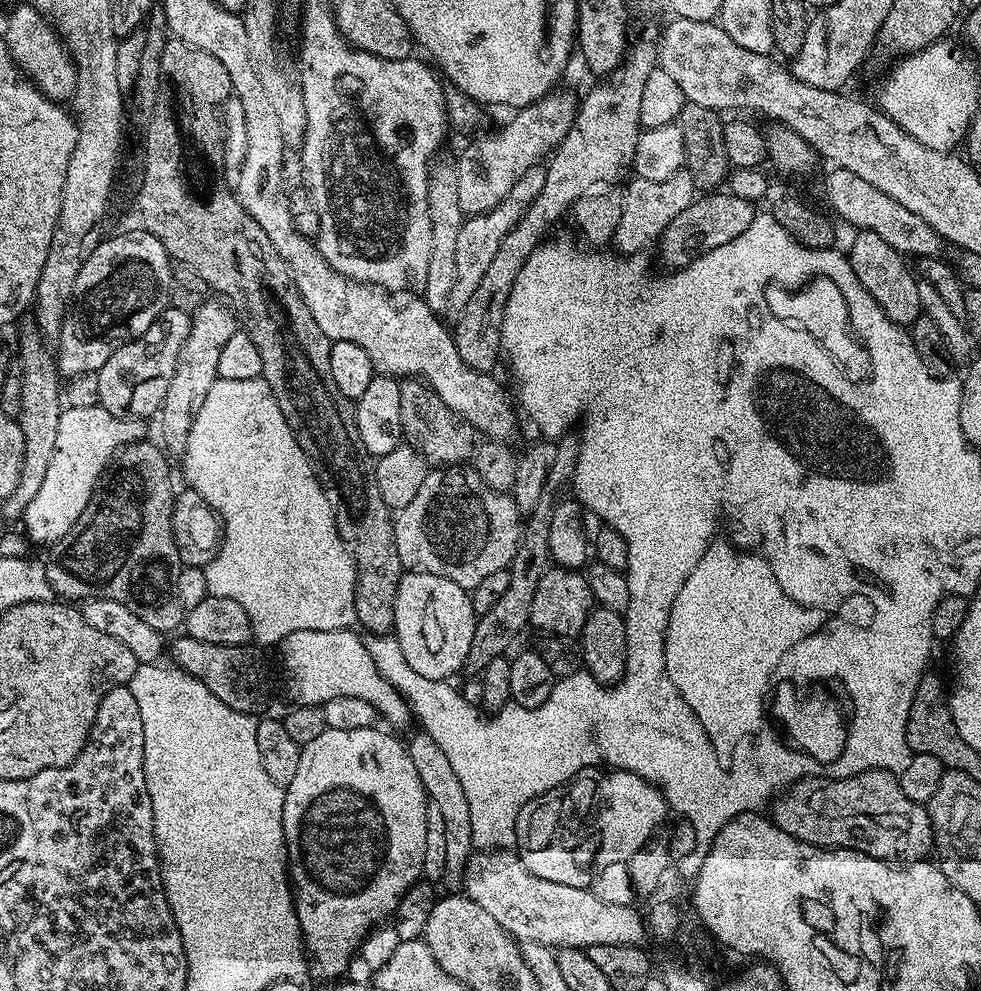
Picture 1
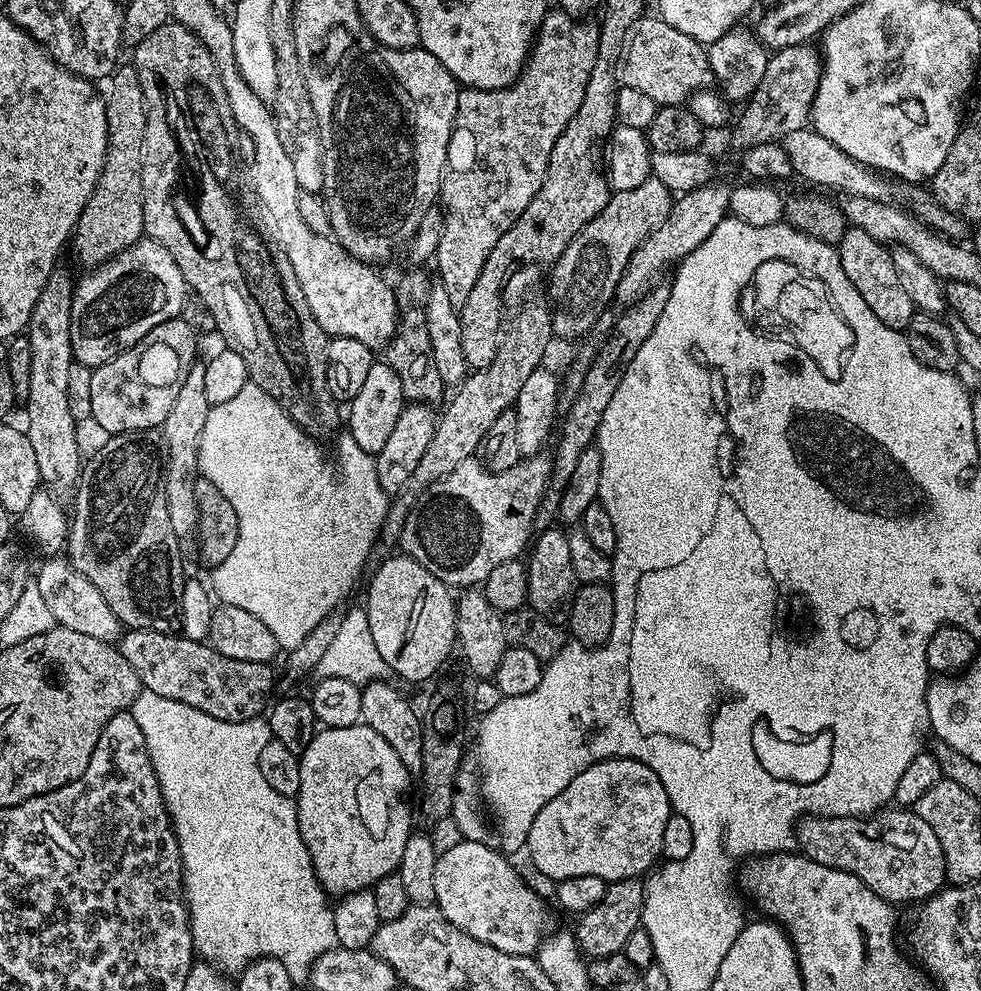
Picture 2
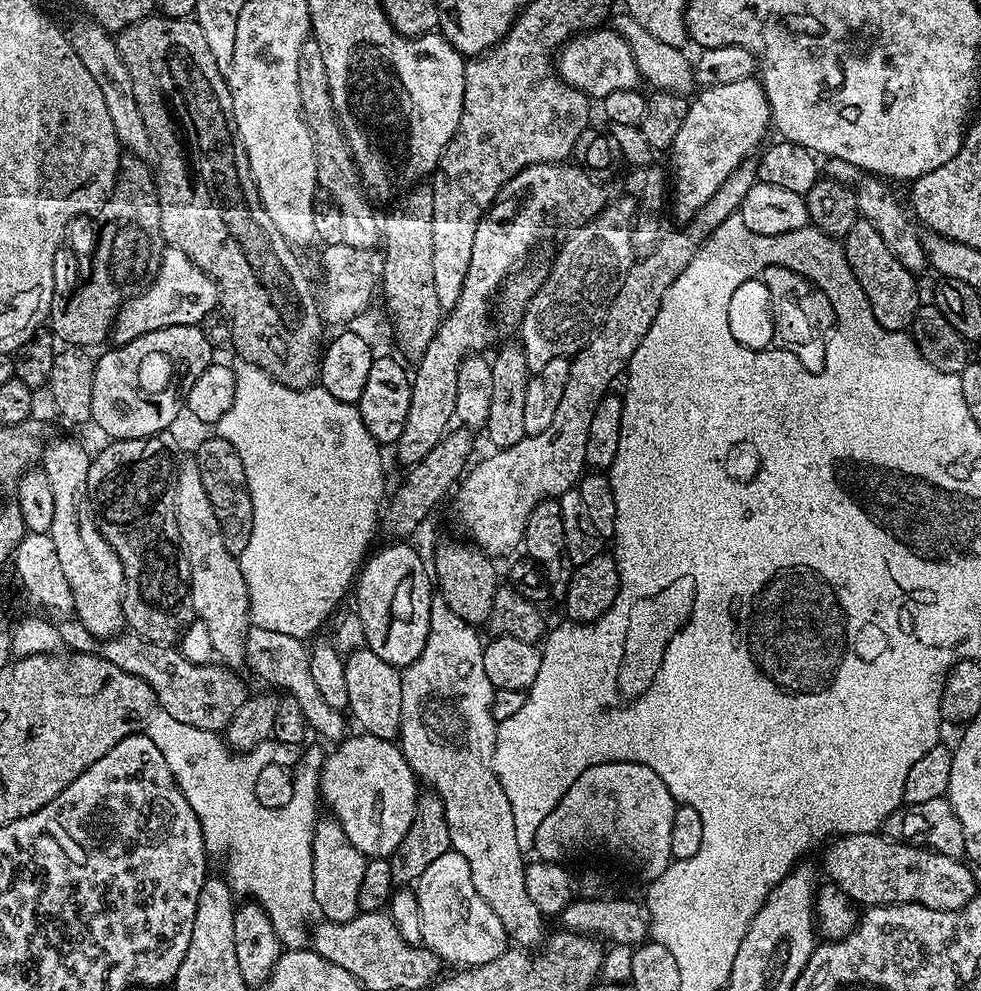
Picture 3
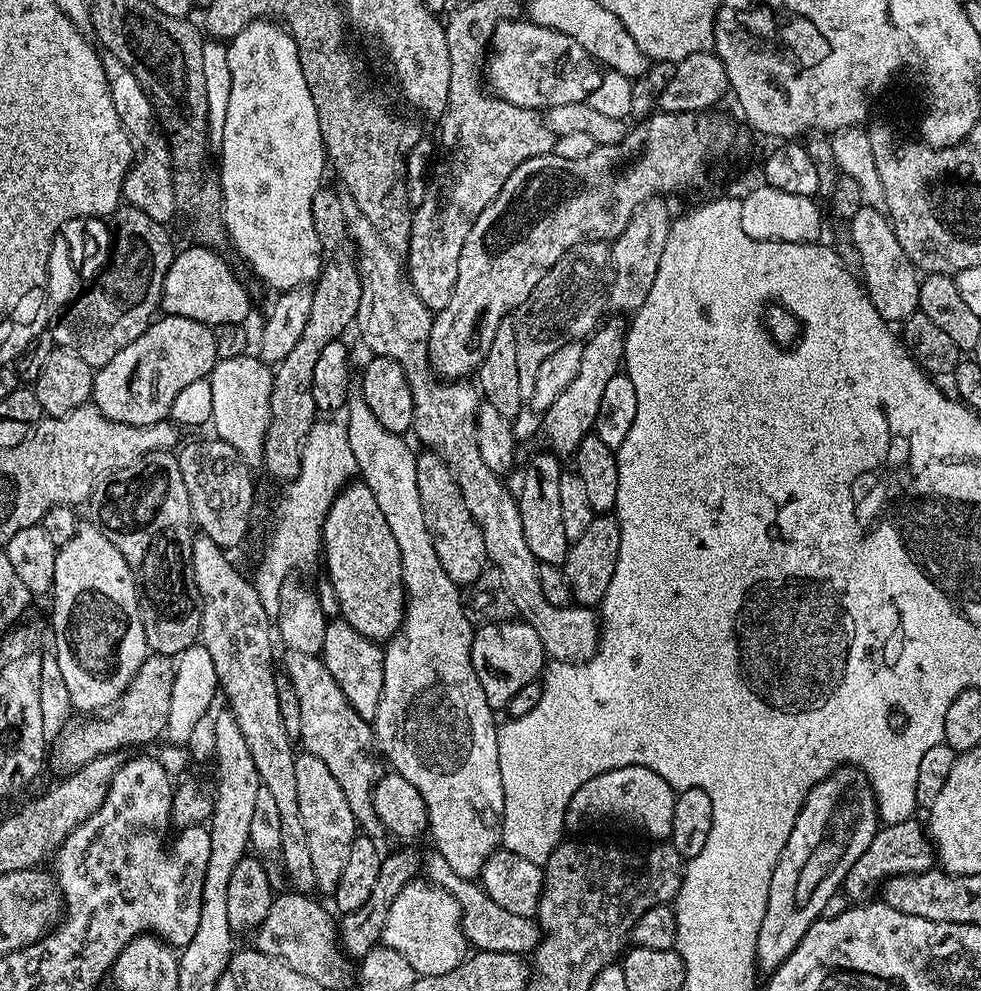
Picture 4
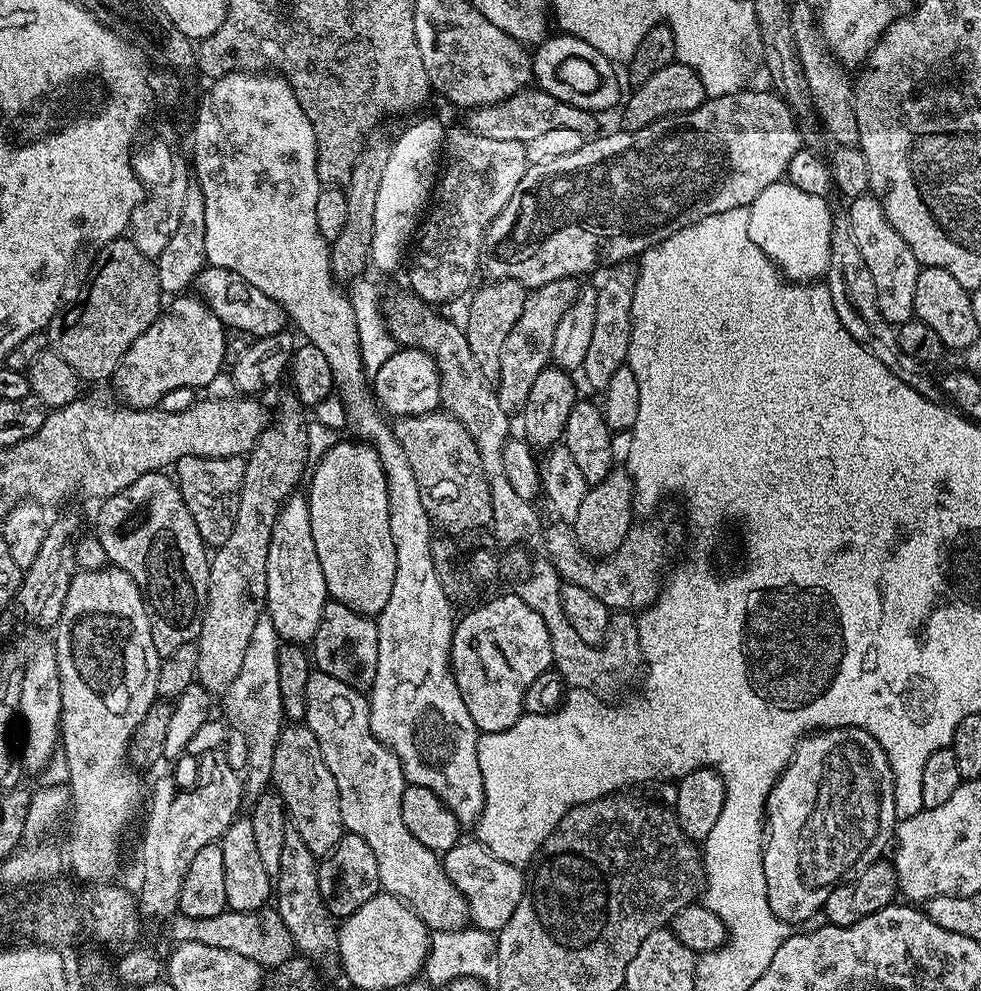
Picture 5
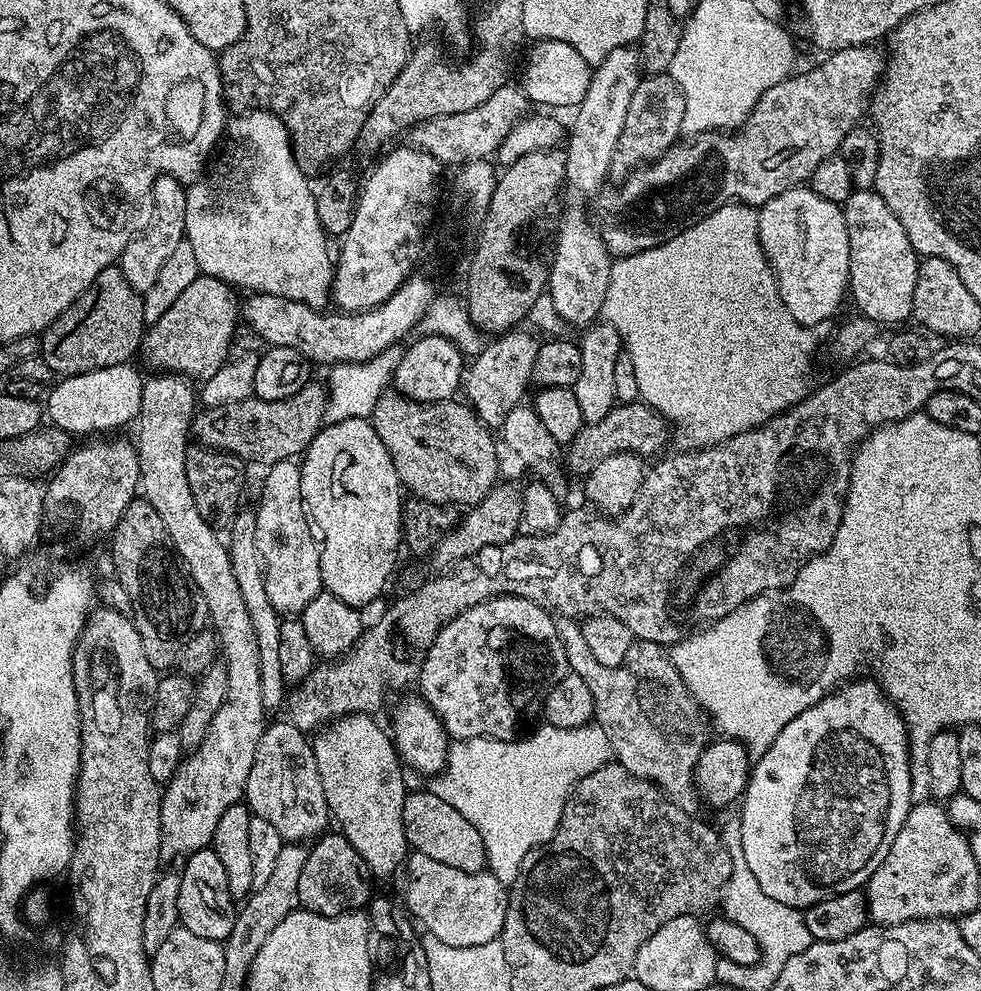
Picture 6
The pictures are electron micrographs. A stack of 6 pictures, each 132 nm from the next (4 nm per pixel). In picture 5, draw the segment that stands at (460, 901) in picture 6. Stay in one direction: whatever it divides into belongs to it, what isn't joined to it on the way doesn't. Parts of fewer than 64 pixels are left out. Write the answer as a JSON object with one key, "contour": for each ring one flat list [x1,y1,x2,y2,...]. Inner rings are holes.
{"contour":[[462,840,443,853,444,872,467,902,471,923,491,933,499,932,510,920,521,901,526,887,526,876,517,865,497,859,477,840]]}

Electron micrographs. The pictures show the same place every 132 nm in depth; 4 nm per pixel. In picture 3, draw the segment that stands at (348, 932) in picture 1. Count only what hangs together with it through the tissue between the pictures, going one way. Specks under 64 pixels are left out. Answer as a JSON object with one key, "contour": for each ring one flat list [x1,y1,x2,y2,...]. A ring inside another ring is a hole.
{"contour":[[349,735,333,747,336,748,333,752,329,751,325,755,324,765,318,769,320,794,323,803,328,803,328,808,332,811,329,813,342,826,346,838,361,854,366,858,388,858,405,837,406,830,410,830,418,795,418,777,406,762,403,752,391,739,359,735]]}

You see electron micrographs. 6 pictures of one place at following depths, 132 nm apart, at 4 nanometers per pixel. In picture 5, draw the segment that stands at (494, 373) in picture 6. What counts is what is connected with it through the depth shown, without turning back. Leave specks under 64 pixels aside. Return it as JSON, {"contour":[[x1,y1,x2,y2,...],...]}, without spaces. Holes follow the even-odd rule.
{"contour":[[572,278,555,280,546,282,546,286,529,291,526,306,522,306,522,318,514,322,514,330,510,330,500,351,500,375,494,387,504,412,523,413,526,397,530,395,530,386,534,386,534,378,538,378,538,374,542,374,542,370,549,367,554,346,554,330,558,330,562,314,566,314,566,310,570,310,570,306,576,301,576,283,577,281]]}

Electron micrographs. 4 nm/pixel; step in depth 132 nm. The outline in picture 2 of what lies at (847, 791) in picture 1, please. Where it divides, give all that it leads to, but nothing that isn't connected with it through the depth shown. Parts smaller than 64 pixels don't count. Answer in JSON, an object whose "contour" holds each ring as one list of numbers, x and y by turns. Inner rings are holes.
{"contour":[[888,806,867,817,858,816,814,816,807,815,799,821,796,829,798,848,803,855,809,856,822,866,830,866,834,870,846,870,874,890,884,900,894,906,908,904,911,900,923,902,931,900,946,884,944,871,944,851,930,826,915,811,905,810,900,806]]}

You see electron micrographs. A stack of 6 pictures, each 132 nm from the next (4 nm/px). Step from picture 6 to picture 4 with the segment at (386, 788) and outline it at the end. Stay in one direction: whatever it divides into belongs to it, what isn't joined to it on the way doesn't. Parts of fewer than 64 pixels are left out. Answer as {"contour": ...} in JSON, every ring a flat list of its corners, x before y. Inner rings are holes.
{"contour":[[293,648,287,649,283,654,283,675,290,678,302,706,299,743,303,751,314,754,314,758,322,758,322,763,330,769,330,774,334,774,338,786,342,786,342,794,346,794,346,802,350,802,350,810,354,810,359,831,373,838,384,836,385,828,372,804,376,784,382,777,382,760,378,755,373,725,364,720,358,710,354,710,354,706,350,706,346,694,338,690,338,682,330,678,330,670,326,670,320,656,302,654,302,650],[432,854,429,860,427,858,426,870,427,866,427,879,446,889,460,903,460,925,464,931,465,941,473,949,481,952,518,953,523,956,535,953,543,936,540,923,535,917,520,916,501,908,476,880,467,880,454,874,454,869,446,862,446,858,438,854]]}

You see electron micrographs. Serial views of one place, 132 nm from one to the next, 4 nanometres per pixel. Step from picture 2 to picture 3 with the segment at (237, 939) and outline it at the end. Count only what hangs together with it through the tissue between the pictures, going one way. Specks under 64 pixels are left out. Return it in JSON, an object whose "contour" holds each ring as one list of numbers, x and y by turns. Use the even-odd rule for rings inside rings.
{"contour":[[153,711,146,721,146,734,162,750,162,758,166,758,166,766,170,766,170,774,174,774,176,785,182,790,186,802,194,810,198,822,202,826,204,846,209,853,224,852,228,859,226,881,233,893,251,898,266,910,274,930,278,934,281,945,285,949,302,948,309,943,308,919,317,915,314,902,314,830,318,813,316,803,321,803,320,778,318,769,324,765,325,749,308,748,304,752,304,773,297,775,292,781,294,794,290,802,281,808,267,808,258,802,256,783,262,766,270,762,267,743,258,745,249,752,237,754,217,733,207,732,195,726,178,722,164,711]]}

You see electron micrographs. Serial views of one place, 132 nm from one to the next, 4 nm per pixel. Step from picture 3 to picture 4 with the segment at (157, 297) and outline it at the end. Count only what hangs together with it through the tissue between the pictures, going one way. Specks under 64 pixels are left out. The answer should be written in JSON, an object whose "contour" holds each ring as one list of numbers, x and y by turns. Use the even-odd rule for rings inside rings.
{"contour":[[195,246,185,252,177,251,172,265,164,279,160,308,167,315,194,318,209,326,218,324,244,324,252,300,244,289,244,284,232,273,232,268,222,257,208,246]]}

